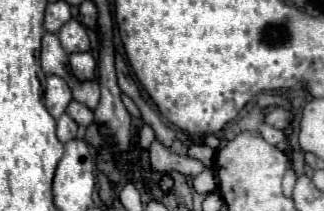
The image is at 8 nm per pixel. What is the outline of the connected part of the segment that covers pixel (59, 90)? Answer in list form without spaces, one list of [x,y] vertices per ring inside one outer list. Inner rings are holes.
[[[49,76],[47,78],[47,92],[45,92],[45,106],[53,118],[59,118],[67,104],[71,102],[71,90],[67,82],[59,76]]]

